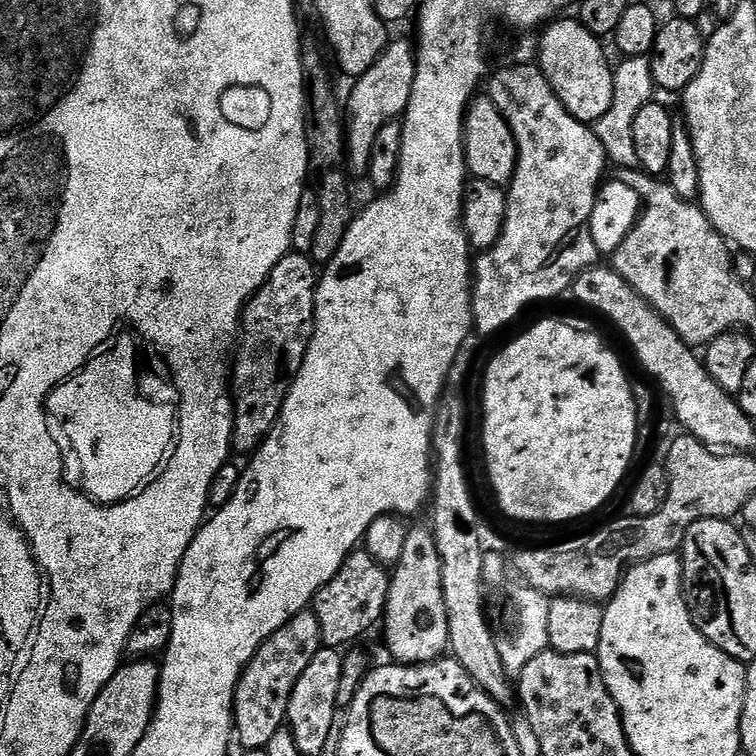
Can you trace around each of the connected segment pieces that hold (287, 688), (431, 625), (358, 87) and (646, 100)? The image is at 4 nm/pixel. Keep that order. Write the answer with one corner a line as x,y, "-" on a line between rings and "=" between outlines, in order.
315,611
300,612
282,630
278,630
257,650
251,662
244,667
244,673
236,687
232,707
234,736
245,750
267,749
270,738
285,727
290,694
302,678
302,670
310,666
310,658
322,647
322,630
318,626
=
409,527
406,534
406,546
402,550
402,558
395,565
388,581
388,601
384,607
384,640
388,643
388,652
393,661
401,664
431,664
439,660
449,651
450,622
446,602
442,598
442,562
438,558
438,546
431,527
=
393,39
375,60
374,66
353,83
355,85
350,96
344,102
346,159
353,175
362,176
367,173
374,140
382,126
388,120
399,119
408,108
415,73
416,54
413,43
410,40
=
630,56
615,65
612,77
614,78
614,102
610,102
610,110
602,114
594,125
598,142
606,150
609,161
617,169
640,168
638,150
634,147
634,118
642,111
642,106
653,103
652,92
657,91
652,73
652,62
648,56

